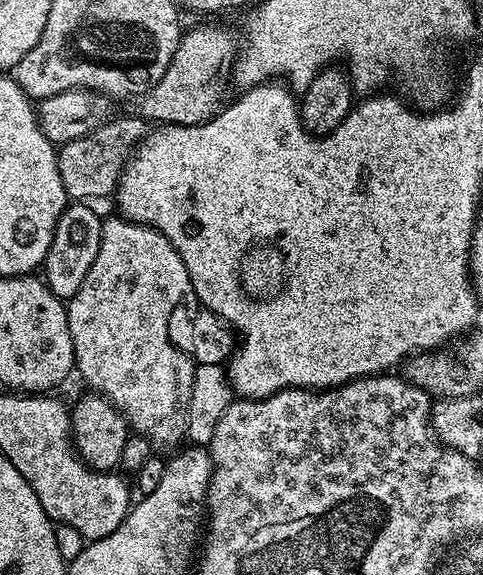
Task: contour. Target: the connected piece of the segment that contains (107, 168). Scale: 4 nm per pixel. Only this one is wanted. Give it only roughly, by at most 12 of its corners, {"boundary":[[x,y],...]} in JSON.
{"boundary":[[139,114],[59,145],[69,201],[115,193],[149,131]]}

